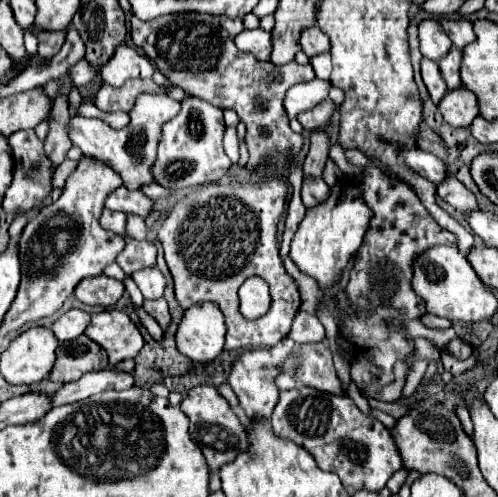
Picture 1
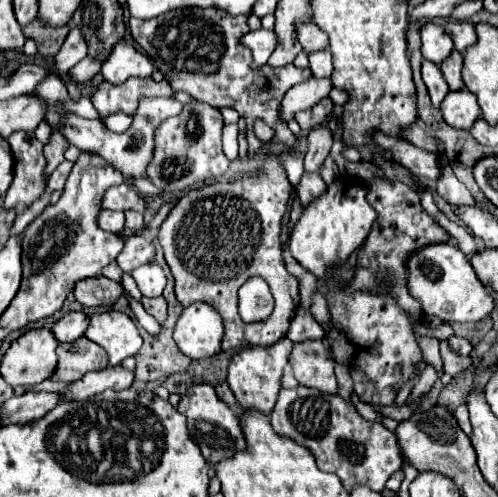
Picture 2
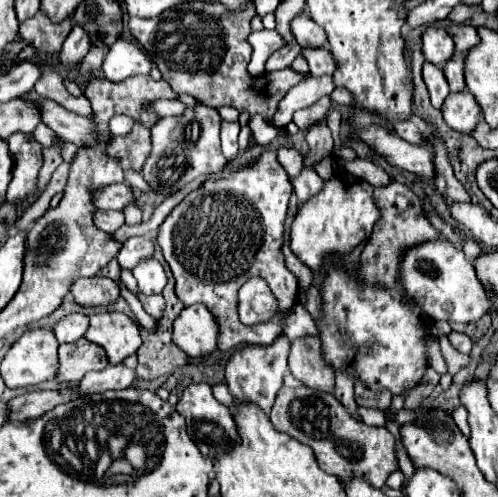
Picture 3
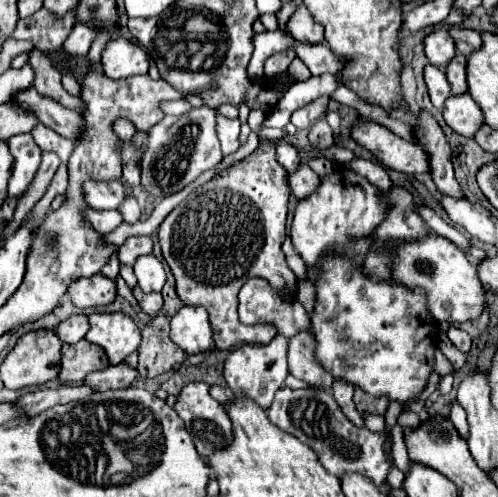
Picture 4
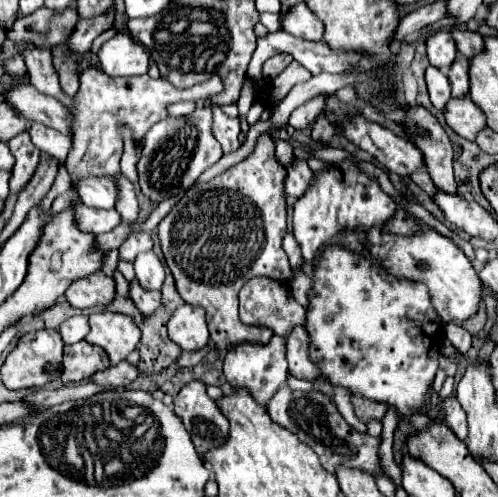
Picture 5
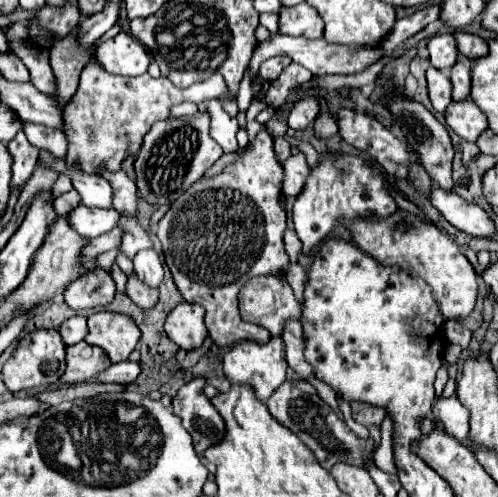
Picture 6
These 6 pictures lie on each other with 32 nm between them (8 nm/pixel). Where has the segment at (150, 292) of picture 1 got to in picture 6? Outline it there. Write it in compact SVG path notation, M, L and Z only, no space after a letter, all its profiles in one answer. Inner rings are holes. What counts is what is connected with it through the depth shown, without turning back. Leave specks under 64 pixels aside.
M148 248L144 252L138 252L132 262L134 262L134 272L138 274L138 278L142 282L146 282L148 286L158 288L158 284L162 282L162 276L164 276L158 252L154 248Z

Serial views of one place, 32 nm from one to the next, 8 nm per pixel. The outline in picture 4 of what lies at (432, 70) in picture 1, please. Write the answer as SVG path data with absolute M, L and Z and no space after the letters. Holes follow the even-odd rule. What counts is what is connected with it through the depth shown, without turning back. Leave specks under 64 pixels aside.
M428 64L426 70L424 70L424 80L426 80L426 86L428 86L430 100L432 100L434 108L440 110L444 106L446 98L450 96L450 84L446 80L446 74L440 68Z

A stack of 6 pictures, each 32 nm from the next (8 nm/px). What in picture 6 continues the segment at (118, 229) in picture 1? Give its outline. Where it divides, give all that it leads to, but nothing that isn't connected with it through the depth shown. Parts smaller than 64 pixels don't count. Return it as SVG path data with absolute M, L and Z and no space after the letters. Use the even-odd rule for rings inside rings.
M80 204L68 214L68 222L76 228L76 232L80 232L80 236L94 238L116 226L118 212L114 208L88 208Z

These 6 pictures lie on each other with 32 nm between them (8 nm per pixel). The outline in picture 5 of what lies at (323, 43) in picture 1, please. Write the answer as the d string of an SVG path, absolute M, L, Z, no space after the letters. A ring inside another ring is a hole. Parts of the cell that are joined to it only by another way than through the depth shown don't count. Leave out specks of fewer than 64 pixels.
M306 4L292 6L282 18L282 30L304 40L322 40L324 26Z

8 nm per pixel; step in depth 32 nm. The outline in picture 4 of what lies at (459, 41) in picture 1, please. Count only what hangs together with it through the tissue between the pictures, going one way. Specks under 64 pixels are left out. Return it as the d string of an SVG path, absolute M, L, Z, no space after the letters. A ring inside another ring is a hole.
M452 26L450 28L450 36L456 42L456 50L462 52L464 56L470 56L472 52L476 52L482 46L482 38L476 30L468 30L468 28L458 28Z

